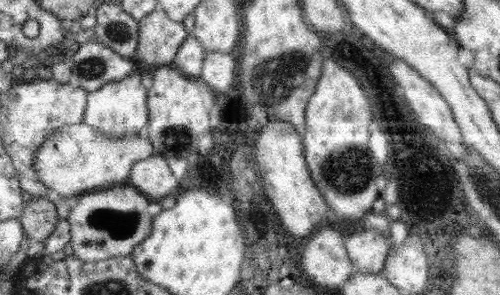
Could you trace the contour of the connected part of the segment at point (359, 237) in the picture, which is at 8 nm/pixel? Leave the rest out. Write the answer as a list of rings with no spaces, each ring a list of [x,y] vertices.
[[[362,229],[343,241],[347,257],[359,273],[379,273],[391,247],[384,234],[371,229]]]

